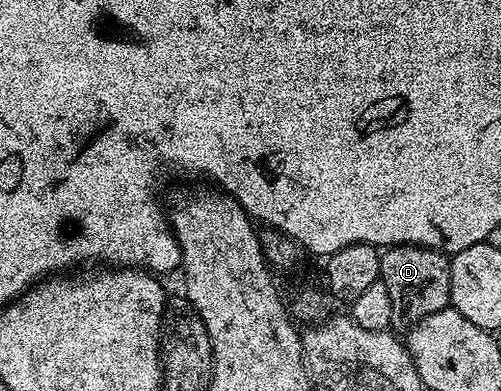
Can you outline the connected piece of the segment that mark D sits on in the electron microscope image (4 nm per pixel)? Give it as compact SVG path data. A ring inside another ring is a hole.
M394 246L381 253L380 281L386 284L386 292L390 292L393 327L411 328L426 316L449 309L451 267L449 255L424 246Z

